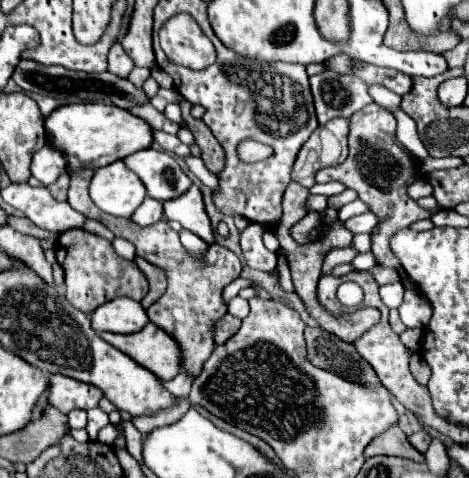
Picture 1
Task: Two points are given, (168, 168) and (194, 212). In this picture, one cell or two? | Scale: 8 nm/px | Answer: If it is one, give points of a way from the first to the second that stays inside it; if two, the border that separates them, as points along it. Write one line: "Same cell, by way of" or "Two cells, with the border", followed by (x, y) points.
Two cells, with the border (163, 202), (168, 202), (169, 200), (181, 197), (182, 195), (184, 195), (186, 191), (188, 191), (188, 189), (193, 184)

